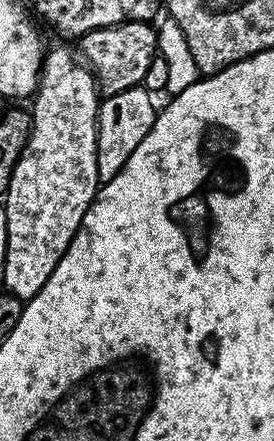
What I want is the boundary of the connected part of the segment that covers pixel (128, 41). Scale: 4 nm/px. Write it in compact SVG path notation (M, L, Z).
M131 21L114 27L95 29L80 36L79 55L97 80L97 90L102 96L123 93L123 89L142 86L151 61L158 58L157 27L152 22Z

